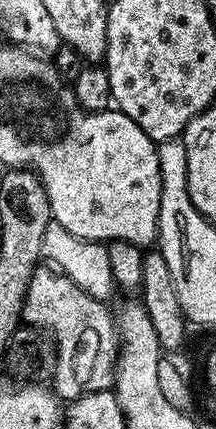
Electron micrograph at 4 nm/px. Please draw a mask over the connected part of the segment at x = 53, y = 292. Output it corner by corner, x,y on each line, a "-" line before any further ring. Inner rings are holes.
52,267
35,269
29,289
26,291
23,321
26,326
40,329
48,334
56,348
57,363
51,374
51,385
58,397
76,399
84,392
112,390
119,342
115,319
107,306
105,301
97,301
91,295
87,295
87,291
79,291
79,287
71,283
71,279
62,277
56,269

